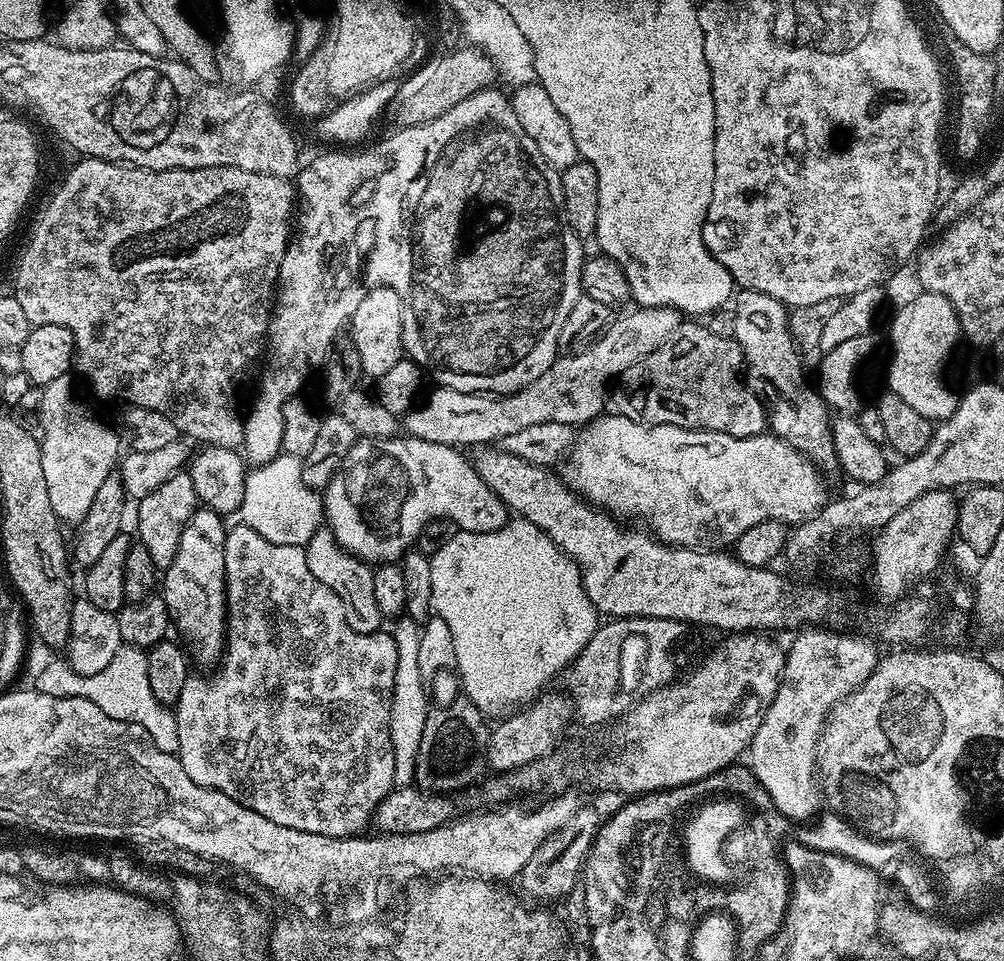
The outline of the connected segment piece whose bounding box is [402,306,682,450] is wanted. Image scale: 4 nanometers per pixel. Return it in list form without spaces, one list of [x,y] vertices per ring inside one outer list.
[[[636,306],[633,309],[625,316],[617,315],[612,325],[588,347],[557,355],[555,362],[539,378],[509,396],[433,387],[433,392],[423,397],[424,404],[423,400],[417,403],[403,417],[403,431],[419,440],[464,450],[467,444],[493,445],[506,438],[506,434],[526,430],[526,426],[540,422],[562,422],[573,426],[589,424],[605,411],[604,399],[607,396],[609,399],[613,381],[634,366],[634,362],[658,350],[658,346],[662,346],[662,342],[666,342],[682,323],[681,313],[675,308]]]

